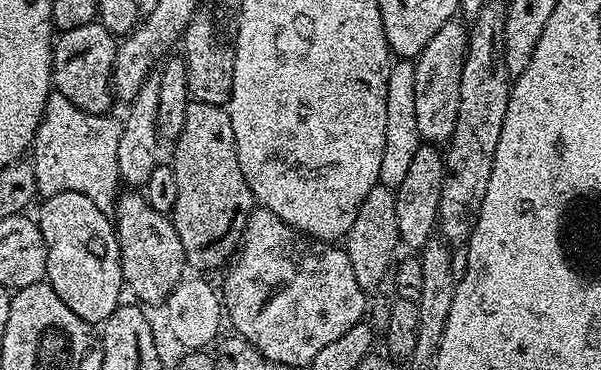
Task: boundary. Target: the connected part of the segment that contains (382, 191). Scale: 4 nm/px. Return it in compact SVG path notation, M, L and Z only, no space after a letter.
M375 186L371 189L371 193L367 193L367 197L363 197L363 205L359 205L355 225L351 225L343 240L343 249L351 261L355 281L359 281L359 289L363 289L366 293L375 290L376 285L394 266L393 254L396 253L400 243L394 188Z

